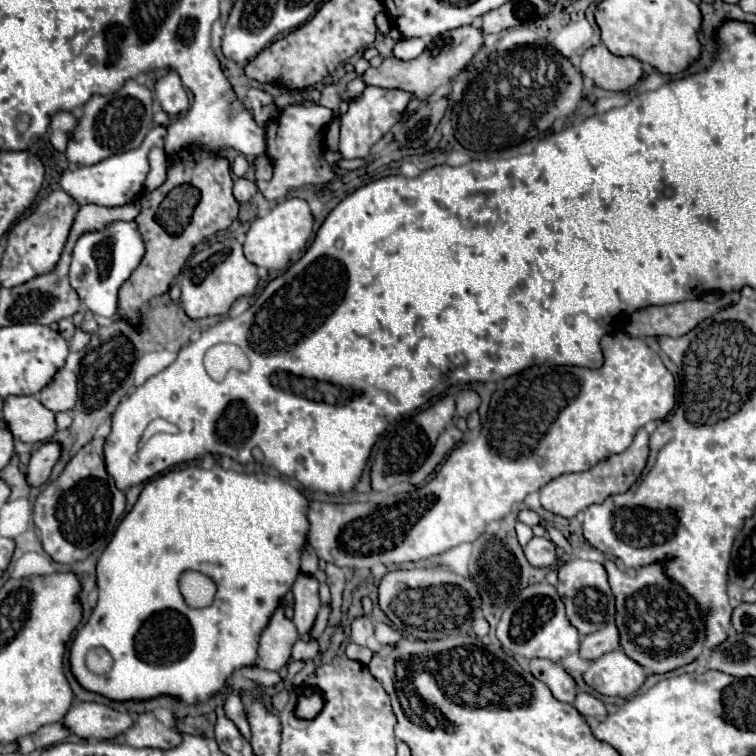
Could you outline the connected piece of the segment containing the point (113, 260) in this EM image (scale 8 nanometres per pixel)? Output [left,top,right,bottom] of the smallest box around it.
[70,220,144,318]

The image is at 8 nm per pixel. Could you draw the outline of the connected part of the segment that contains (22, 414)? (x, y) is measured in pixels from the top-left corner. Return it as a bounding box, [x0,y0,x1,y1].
[2,396,56,444]

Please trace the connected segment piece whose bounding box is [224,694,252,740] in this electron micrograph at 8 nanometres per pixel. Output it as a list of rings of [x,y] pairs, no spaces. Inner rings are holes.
[[[230,694],[228,696],[228,700],[224,704],[224,712],[236,724],[236,728],[240,730],[240,734],[246,740],[250,740],[252,732],[250,732],[250,724],[248,724],[248,714],[246,714],[246,708],[244,708],[244,704],[242,704],[242,700],[240,700],[238,694]]]

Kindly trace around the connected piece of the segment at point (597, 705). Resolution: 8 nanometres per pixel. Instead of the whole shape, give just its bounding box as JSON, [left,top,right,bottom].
[574,692,608,716]

